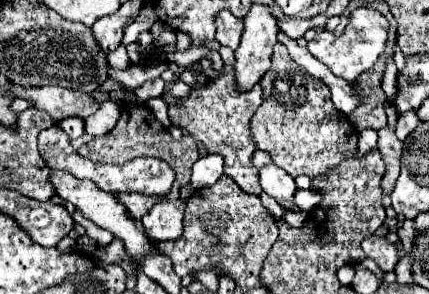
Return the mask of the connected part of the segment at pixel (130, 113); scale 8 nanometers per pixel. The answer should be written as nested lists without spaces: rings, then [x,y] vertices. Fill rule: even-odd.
[[[126,104],[126,106],[122,106],[122,116],[120,116],[116,128],[110,132],[110,136],[94,138],[92,142],[84,144],[84,150],[80,146],[78,152],[84,158],[94,160],[94,162],[128,162],[136,156],[164,158],[176,170],[176,180],[174,180],[174,184],[168,192],[168,198],[178,198],[180,196],[180,186],[186,186],[190,182],[190,170],[192,170],[194,162],[200,158],[198,144],[192,136],[184,136],[182,140],[174,140],[170,136],[170,132],[154,118],[154,114],[144,104]],[[188,150],[194,150],[194,154],[186,154]]]

